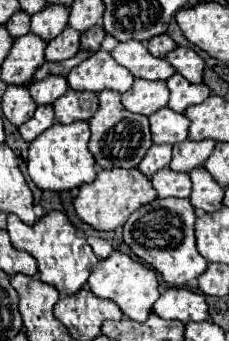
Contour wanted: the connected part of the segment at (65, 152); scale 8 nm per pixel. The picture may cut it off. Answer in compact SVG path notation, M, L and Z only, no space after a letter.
M75 122L75 124L55 124L53 128L41 132L33 144L29 144L29 160L27 160L27 172L33 180L33 184L41 190L71 190L79 188L81 184L93 182L95 172L95 160L87 148L89 144L89 124L87 122Z

